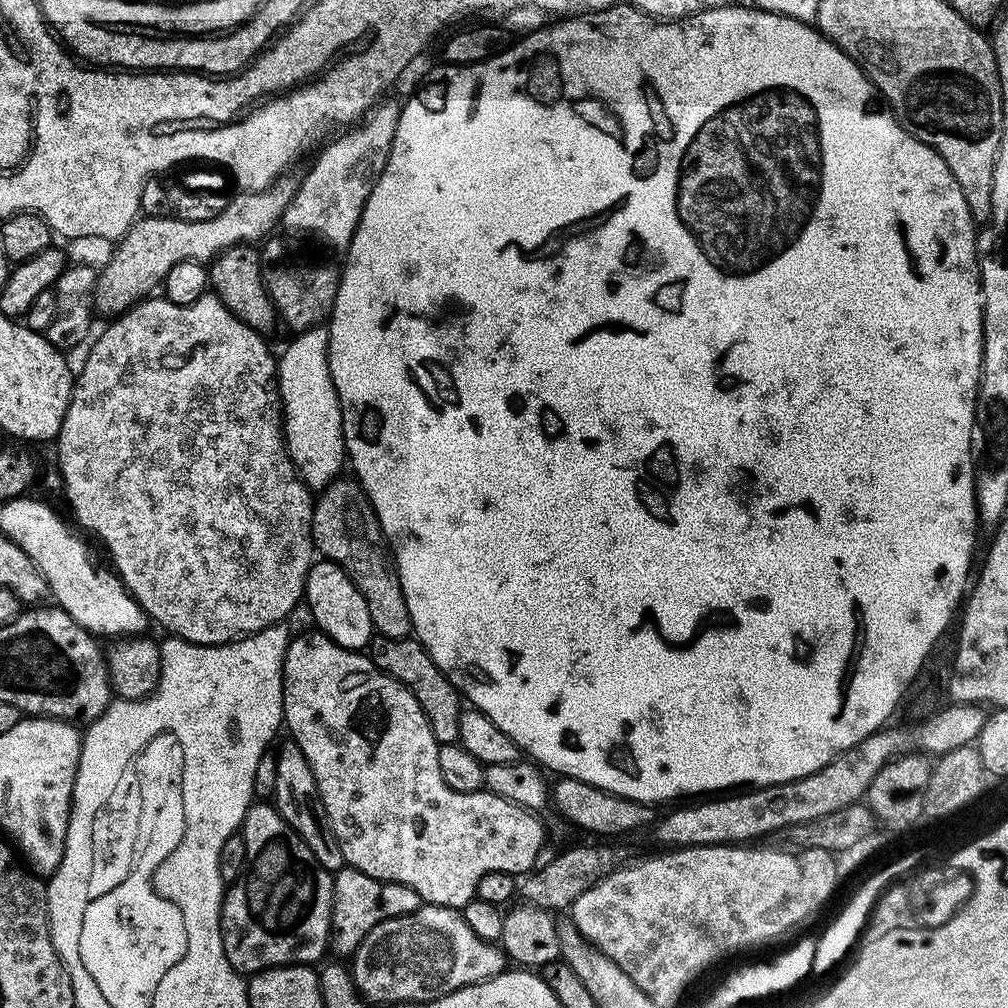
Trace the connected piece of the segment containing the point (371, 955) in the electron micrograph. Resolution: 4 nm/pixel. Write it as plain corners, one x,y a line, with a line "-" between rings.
421,903
420,908
410,914
402,914
398,918
376,924
374,930
362,938
358,950
352,953
350,971
356,991
369,1005
388,1003
423,1006
459,988
494,978
499,972
505,971
504,962
504,952
493,941
478,938
478,934
466,926
463,915
457,909

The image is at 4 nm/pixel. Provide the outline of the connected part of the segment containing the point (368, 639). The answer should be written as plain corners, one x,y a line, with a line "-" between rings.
317,559
308,569
304,600
313,622
316,623
313,625
338,646
351,652
359,652
372,643
374,629
370,622
370,610
366,607
366,598
362,598
358,586
350,582
348,575
333,560

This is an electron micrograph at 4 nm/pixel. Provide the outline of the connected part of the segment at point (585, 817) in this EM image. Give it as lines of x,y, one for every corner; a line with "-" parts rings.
560,776
557,779
557,784
554,783
550,788
550,804
551,807
556,807
556,812
564,820
569,820
576,828
581,828
584,832
593,832
593,837
596,838
612,838
608,836
624,836
627,832
636,832
639,828
647,829
649,825
653,823
654,812
653,805
643,804
637,800
631,800
630,798
622,798
618,794
613,792
607,792
602,790
598,786
590,786
590,782
582,782
581,780
575,780
569,776

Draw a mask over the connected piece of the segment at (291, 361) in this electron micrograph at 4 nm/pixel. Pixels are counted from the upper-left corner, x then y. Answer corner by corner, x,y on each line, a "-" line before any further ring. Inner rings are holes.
317,326
307,328
306,331
299,333
295,337
296,341
285,350
284,353
279,353
278,363
276,365
276,387
280,389
280,407
282,409
282,419
284,422
284,444
288,448
288,457
292,459
292,464
295,466
296,471
300,473
304,483
308,485
309,489
319,490
325,488
327,484
332,483
337,479
340,467
345,467
346,453
344,450
344,431
342,430
342,410
338,402
338,394
334,390
334,382
330,378
330,366
328,365
328,330
327,327

